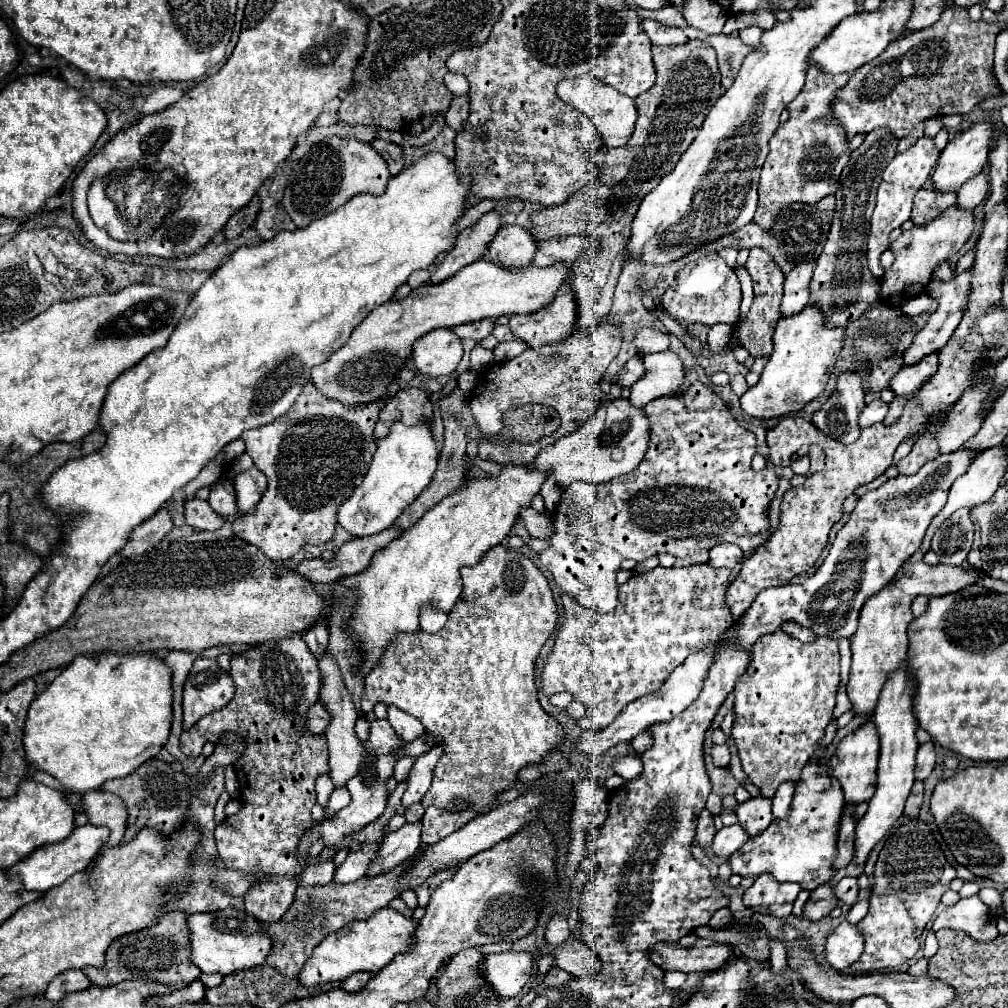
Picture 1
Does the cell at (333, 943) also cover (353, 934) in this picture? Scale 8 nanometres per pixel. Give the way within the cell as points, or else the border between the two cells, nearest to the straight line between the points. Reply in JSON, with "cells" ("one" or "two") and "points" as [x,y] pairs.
{"cells":"one","points":[[342,949]]}

